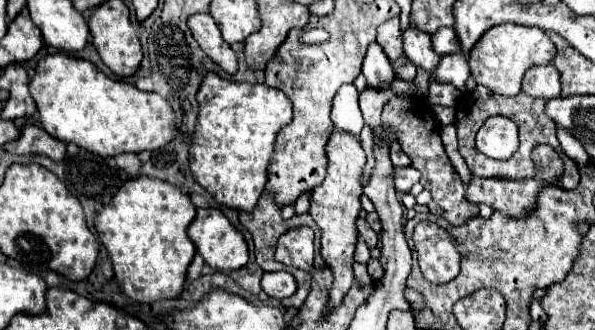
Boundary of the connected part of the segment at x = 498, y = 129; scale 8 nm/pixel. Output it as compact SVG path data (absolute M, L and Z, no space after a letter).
M488 118L478 131L476 146L486 156L506 160L518 148L518 128L510 118Z

